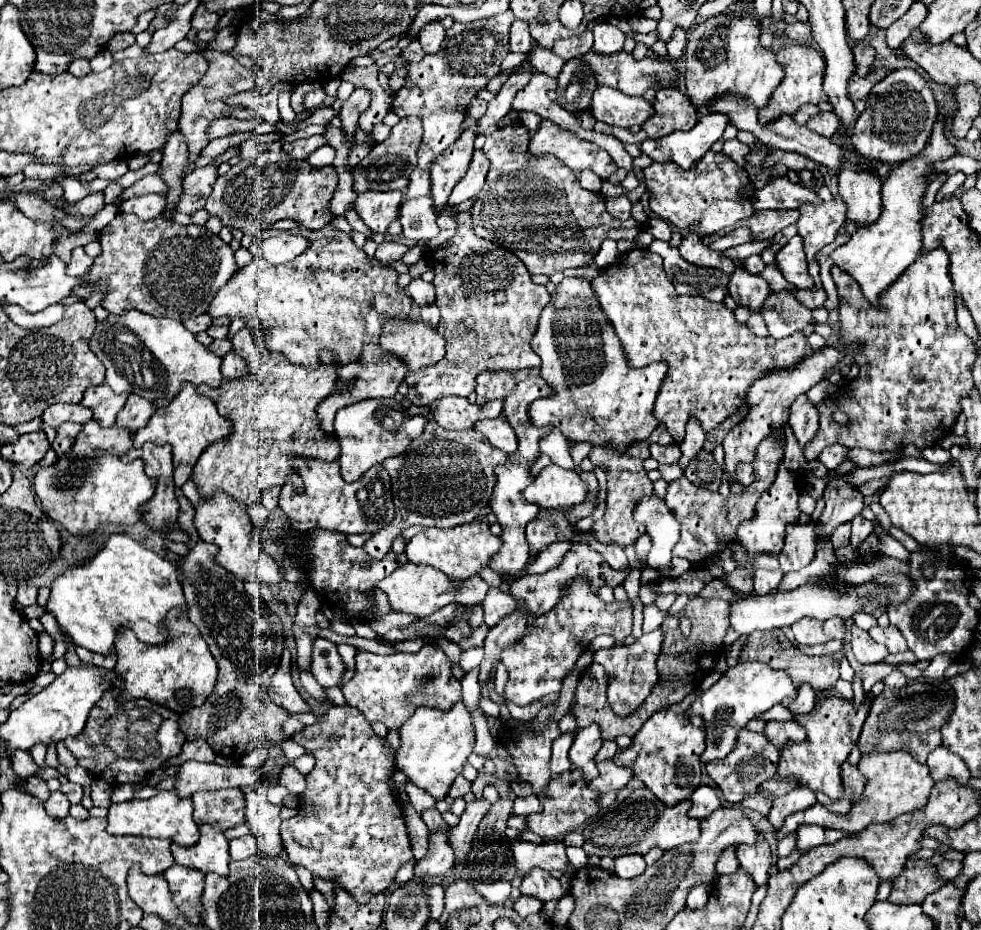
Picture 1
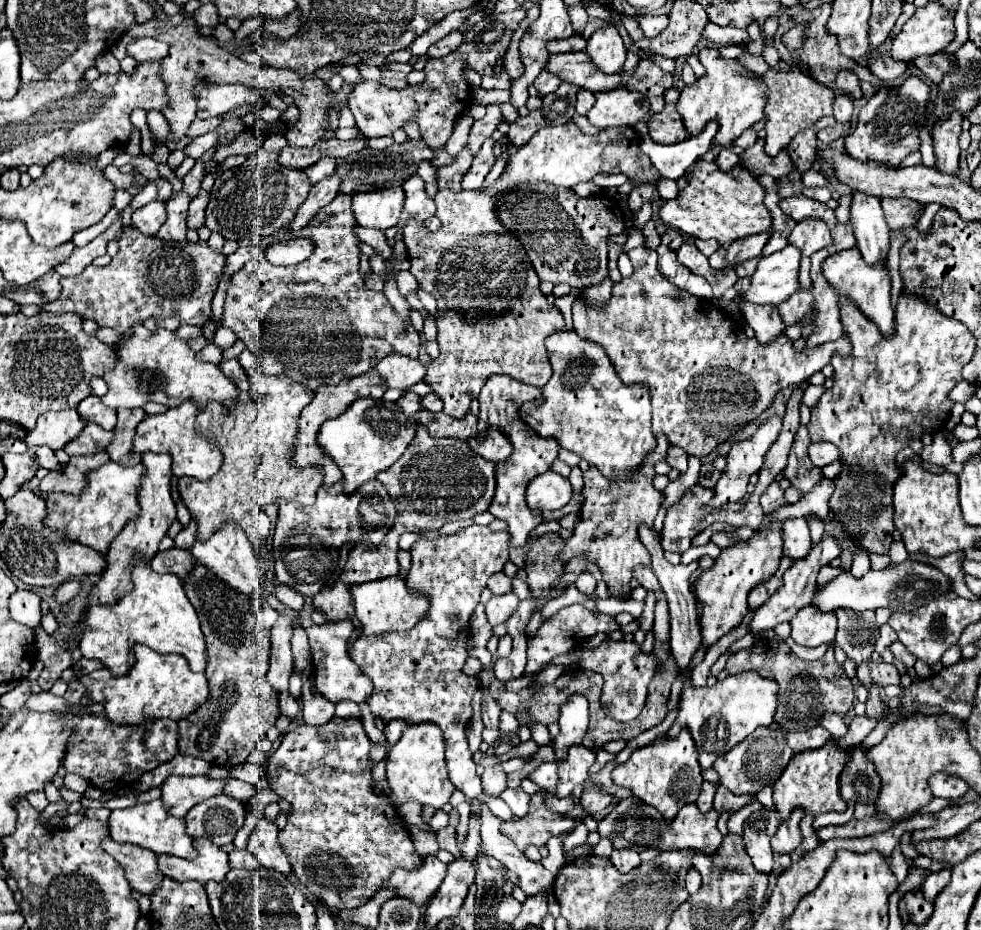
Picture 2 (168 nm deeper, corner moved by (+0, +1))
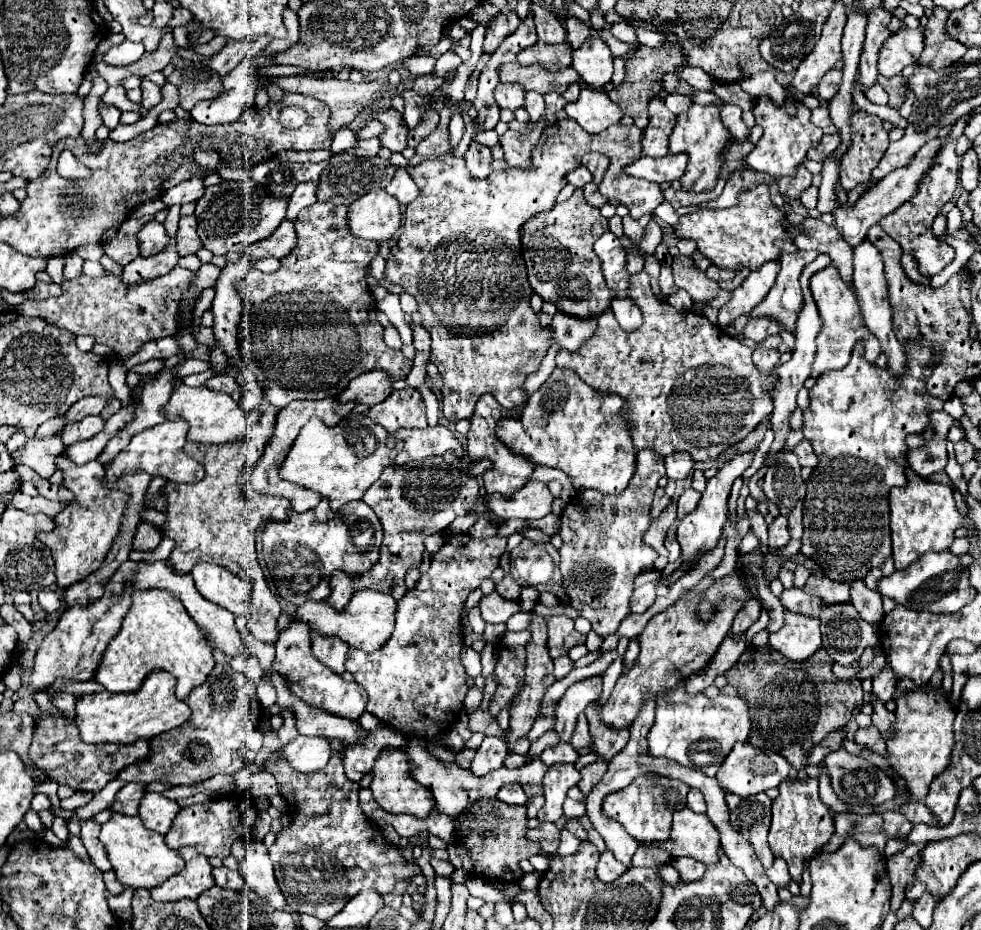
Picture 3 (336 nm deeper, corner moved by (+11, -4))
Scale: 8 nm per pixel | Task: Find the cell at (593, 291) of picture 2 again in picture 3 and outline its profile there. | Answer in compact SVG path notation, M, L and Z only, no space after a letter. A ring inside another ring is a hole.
M558 311L552 319L552 343L558 343L564 351L576 351L584 345L588 337L592 337L596 329L594 319L576 319L572 315L564 315Z

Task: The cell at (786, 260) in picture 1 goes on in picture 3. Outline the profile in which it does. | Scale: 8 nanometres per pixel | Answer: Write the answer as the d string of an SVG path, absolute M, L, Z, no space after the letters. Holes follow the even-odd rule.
M766 263L764 267L760 267L760 271L750 273L746 281L738 289L734 289L724 309L720 309L720 325L734 323L734 319L738 319L740 315L748 315L768 295L778 271L778 263Z

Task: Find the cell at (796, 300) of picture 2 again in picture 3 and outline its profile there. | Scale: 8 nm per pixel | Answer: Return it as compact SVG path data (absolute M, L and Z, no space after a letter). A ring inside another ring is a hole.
M748 319L746 327L744 327L744 337L758 341L758 343L770 335L776 335L776 333L780 333L776 323L768 323L766 319Z

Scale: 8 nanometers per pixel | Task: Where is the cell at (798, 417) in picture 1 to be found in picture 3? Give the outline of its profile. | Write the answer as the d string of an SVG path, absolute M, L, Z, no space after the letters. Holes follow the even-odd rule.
M778 453L778 461L768 467L762 485L764 495L778 505L780 515L788 519L792 539L802 537L802 503L806 483L800 477L800 463L794 453Z

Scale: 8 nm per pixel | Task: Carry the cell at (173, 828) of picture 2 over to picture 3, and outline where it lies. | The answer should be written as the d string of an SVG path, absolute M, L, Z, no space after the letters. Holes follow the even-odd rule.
M114 813L110 821L102 825L100 841L104 843L116 879L130 889L154 889L164 883L168 877L176 875L184 867L184 859L180 859L178 851L166 847L164 837L144 827L140 817L128 817Z

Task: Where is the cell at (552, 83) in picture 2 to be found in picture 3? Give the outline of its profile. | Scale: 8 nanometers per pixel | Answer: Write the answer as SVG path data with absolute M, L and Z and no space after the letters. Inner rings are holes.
M526 93L526 101L524 101L524 109L528 111L528 115L530 115L530 121L532 123L536 123L536 121L540 121L542 117L544 117L544 99L542 99L542 95L540 93Z

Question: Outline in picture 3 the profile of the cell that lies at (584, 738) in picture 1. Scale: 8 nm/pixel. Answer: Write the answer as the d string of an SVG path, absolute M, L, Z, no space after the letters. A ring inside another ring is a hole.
M552 765L548 773L544 775L544 797L546 803L538 813L540 821L556 823L564 817L562 803L566 799L566 793L570 787L578 785L580 773L574 765Z

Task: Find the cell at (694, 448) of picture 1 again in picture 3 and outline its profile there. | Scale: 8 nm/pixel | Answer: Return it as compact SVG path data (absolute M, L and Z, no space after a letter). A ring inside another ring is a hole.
M672 501L666 511L656 519L652 521L650 529L646 531L644 535L644 543L650 545L652 549L656 549L660 555L666 555L666 547L664 547L664 539L666 539L666 531L670 529L670 525L676 521L676 503Z

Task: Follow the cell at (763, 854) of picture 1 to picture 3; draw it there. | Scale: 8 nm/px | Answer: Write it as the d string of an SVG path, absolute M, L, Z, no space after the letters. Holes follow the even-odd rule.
M758 793L748 799L742 799L740 805L730 811L732 827L744 839L750 841L764 869L772 867L772 861L774 861L774 855L768 847L768 829L772 819L770 807L772 807L772 799L766 793Z

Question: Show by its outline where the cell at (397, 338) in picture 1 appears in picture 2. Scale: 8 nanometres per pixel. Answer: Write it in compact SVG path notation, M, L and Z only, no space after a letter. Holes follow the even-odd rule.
M387 354L375 368L389 384L389 388L399 388L399 390L409 390L413 384L421 382L427 372L425 362L403 354Z

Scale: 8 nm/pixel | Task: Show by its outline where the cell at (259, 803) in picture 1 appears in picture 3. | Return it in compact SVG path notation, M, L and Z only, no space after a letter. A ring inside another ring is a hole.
M252 841L248 845L246 857L238 862L238 871L244 877L244 887L248 891L254 891L260 895L270 907L278 911L286 911L288 903L278 889L276 877L274 877L274 867L268 857L268 849L262 845L262 841Z

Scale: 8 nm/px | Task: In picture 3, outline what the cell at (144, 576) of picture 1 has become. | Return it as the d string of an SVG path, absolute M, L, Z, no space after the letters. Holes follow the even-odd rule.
M134 591L132 607L122 621L120 633L110 641L94 681L112 693L136 693L152 671L168 671L176 677L176 697L186 699L192 689L206 681L214 665L206 633L200 631L178 599L172 599L168 591Z

